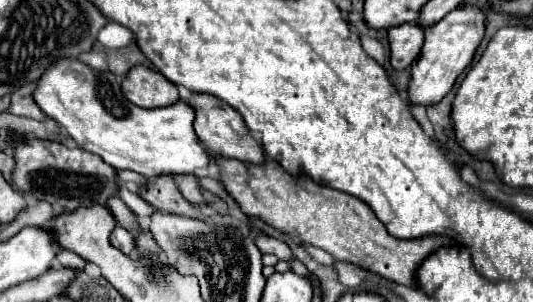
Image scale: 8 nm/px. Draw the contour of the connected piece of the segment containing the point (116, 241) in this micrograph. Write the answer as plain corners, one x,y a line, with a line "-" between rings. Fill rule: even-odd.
115,227
111,233
111,245
125,255
135,255
135,241
133,235
125,227

